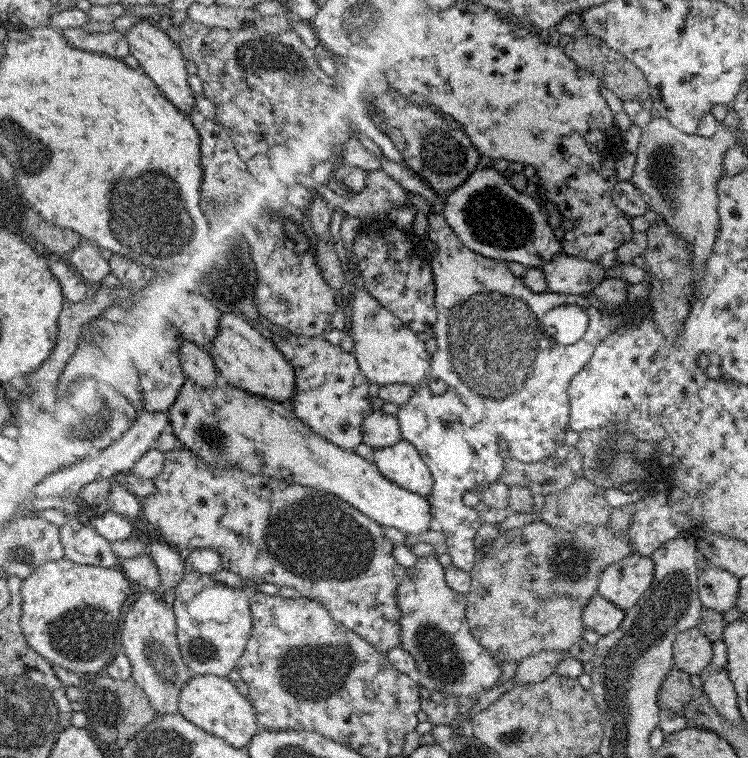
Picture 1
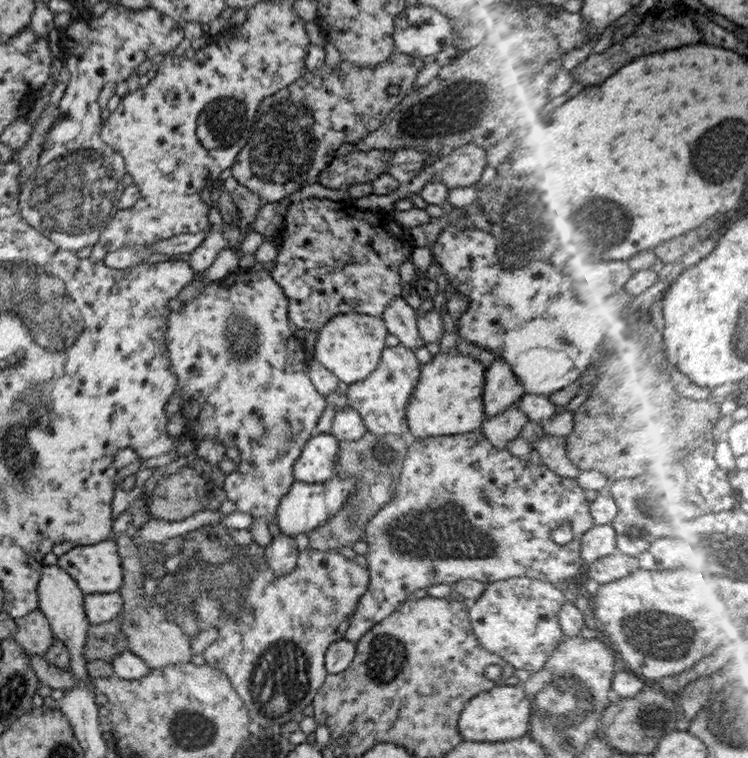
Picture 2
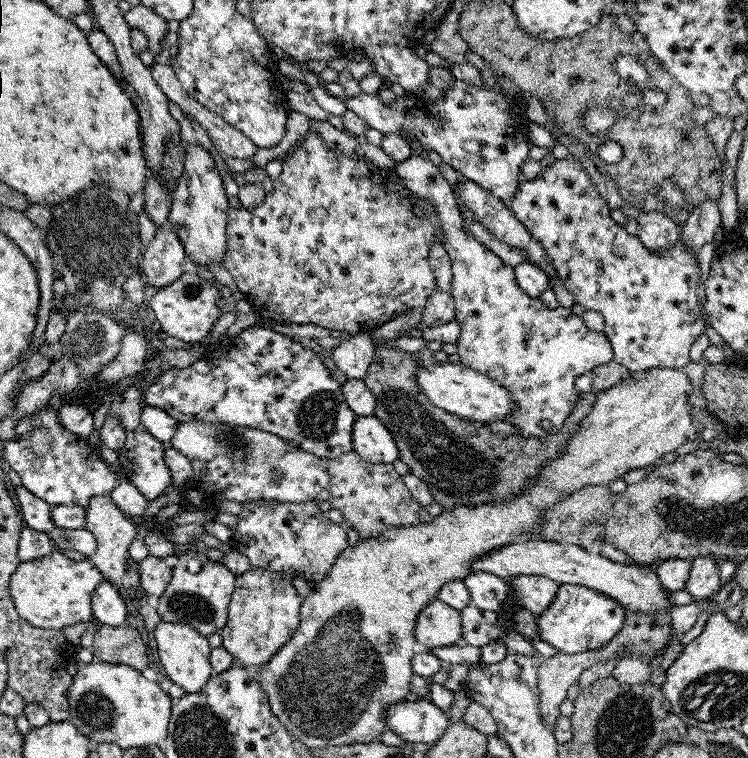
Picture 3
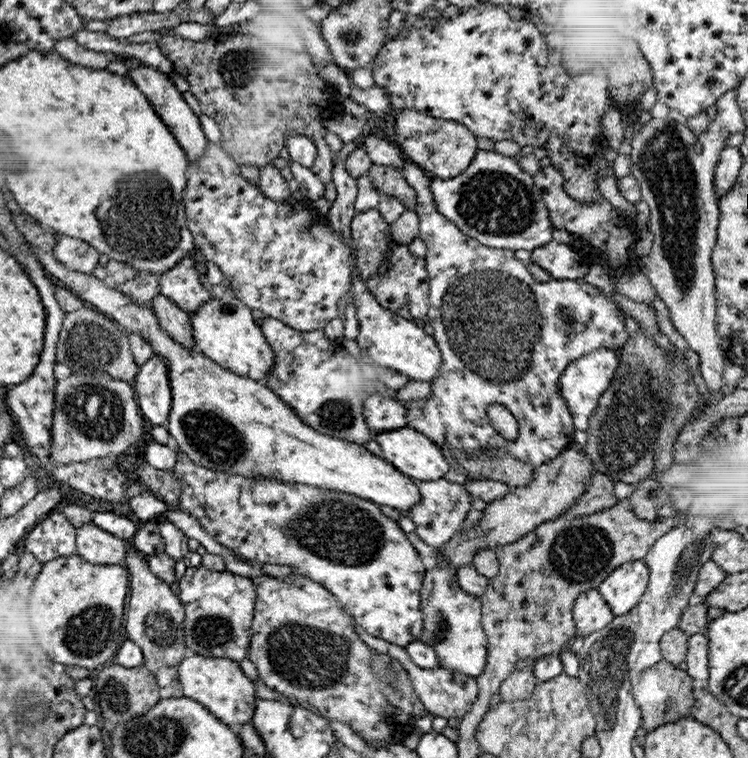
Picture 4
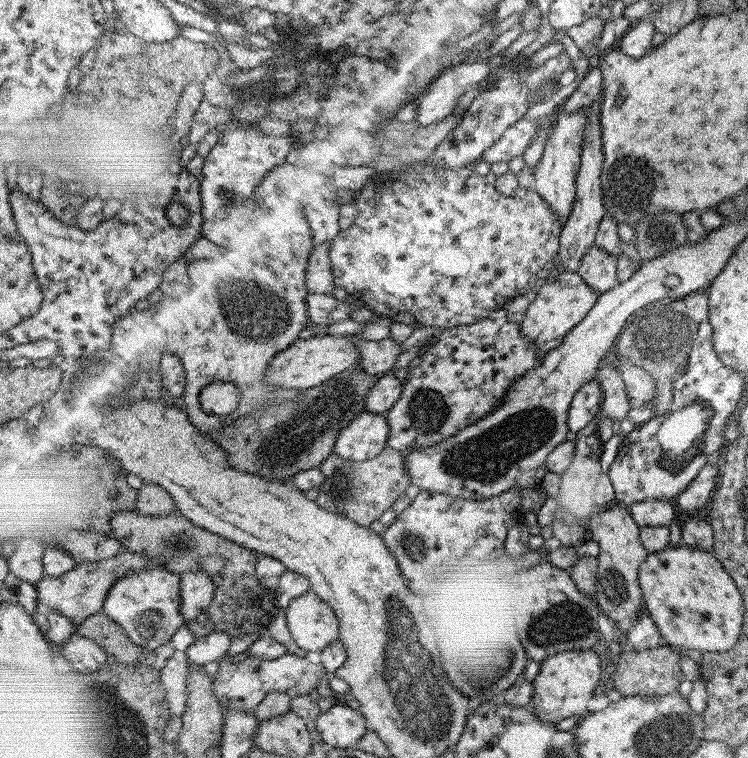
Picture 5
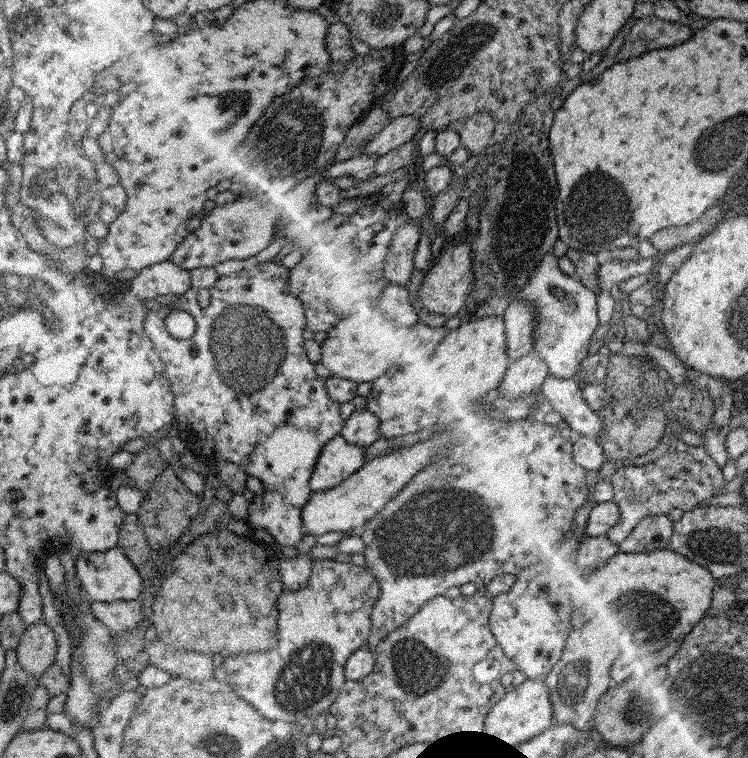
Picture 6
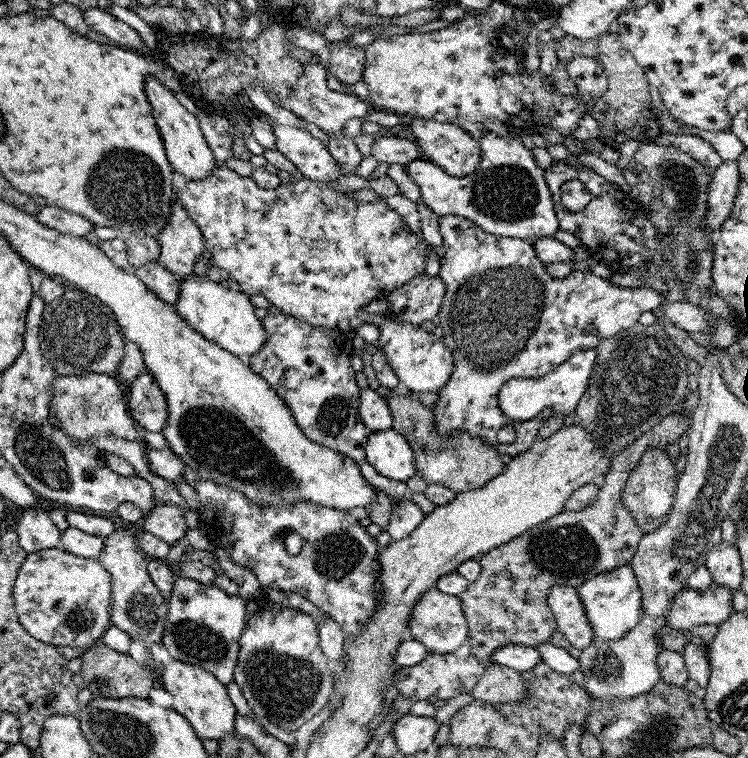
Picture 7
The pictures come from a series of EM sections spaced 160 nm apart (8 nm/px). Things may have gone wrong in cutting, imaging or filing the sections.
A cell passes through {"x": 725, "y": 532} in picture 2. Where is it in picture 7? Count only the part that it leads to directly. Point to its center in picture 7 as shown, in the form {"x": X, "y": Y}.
{"x": 36, "y": 531}

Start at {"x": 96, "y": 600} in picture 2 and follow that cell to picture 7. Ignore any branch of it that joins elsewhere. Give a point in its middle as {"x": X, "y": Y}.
{"x": 566, "y": 607}

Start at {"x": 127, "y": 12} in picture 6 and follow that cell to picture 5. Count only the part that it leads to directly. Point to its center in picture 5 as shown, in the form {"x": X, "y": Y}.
{"x": 44, "y": 16}

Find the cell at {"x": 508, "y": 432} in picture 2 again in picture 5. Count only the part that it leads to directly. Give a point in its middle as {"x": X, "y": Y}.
{"x": 599, "y": 269}

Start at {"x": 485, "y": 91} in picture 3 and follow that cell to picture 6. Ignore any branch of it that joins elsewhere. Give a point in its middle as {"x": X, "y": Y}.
{"x": 238, "y": 233}

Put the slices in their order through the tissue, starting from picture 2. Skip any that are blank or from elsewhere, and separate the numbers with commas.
2, 6, 1, 4, 7, 5, 3

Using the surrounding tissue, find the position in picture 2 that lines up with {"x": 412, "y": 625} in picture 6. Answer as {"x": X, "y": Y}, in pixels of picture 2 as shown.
{"x": 395, "y": 618}

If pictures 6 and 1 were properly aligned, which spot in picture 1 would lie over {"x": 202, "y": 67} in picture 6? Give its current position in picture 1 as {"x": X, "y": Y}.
{"x": 526, "y": 66}

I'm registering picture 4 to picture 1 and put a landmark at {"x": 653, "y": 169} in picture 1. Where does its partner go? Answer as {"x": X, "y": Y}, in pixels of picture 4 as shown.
{"x": 654, "y": 160}

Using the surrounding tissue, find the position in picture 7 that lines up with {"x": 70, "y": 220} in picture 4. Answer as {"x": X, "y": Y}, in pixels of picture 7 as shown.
{"x": 65, "y": 198}

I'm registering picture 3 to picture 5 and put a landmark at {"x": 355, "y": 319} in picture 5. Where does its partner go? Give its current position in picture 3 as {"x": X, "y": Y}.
{"x": 399, "y": 335}

